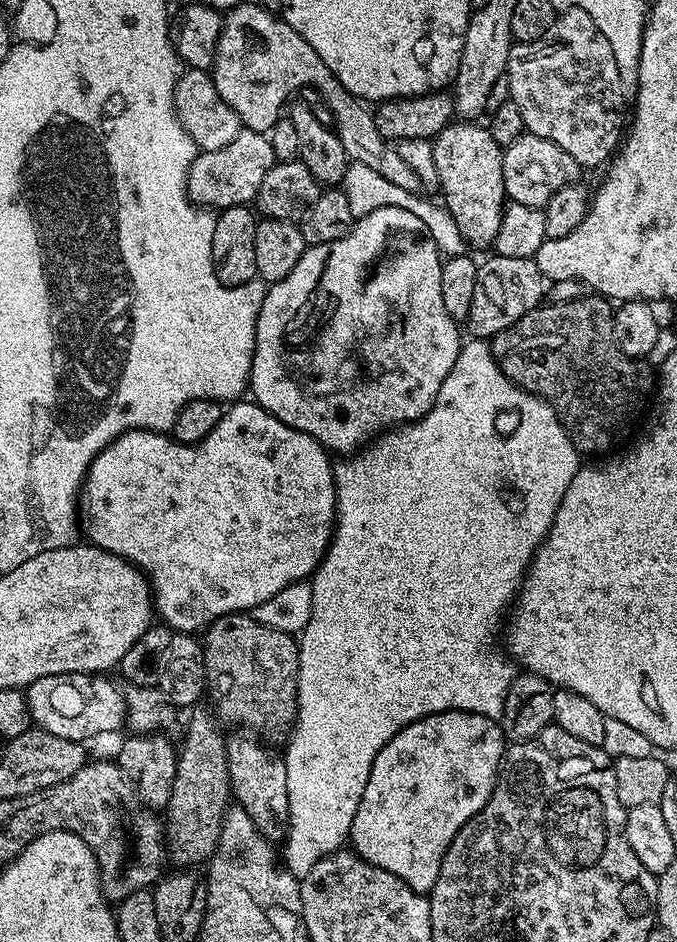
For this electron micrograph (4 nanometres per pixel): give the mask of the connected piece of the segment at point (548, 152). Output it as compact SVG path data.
M531 134L519 136L504 148L502 158L502 178L504 179L504 195L513 204L543 208L545 202L562 186L575 184L581 179L582 169L562 146L550 142L546 138L538 138Z

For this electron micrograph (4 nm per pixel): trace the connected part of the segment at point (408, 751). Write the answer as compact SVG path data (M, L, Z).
M439 712L433 716L423 716L421 720L415 720L410 726L406 726L398 734L394 734L394 738L390 738L390 742L386 742L386 746L382 746L382 750L378 750L378 754L374 758L374 766L370 770L366 790L362 790L362 802L358 802L358 810L354 814L350 833L351 851L361 856L367 864L373 864L402 878L402 882L406 882L406 886L410 886L414 891L431 893L434 882L438 882L438 870L442 866L442 858L446 854L450 842L454 842L454 838L460 833L462 826L466 826L466 822L470 822L470 818L474 818L474 814L478 814L482 810L482 806L486 806L486 802L491 798L492 787L496 784L505 751L506 737L503 727L497 721L486 718L482 714Z

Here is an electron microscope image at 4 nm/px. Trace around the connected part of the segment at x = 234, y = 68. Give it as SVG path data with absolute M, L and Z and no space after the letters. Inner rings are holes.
M240 2L235 8L227 9L210 75L218 94L222 94L222 102L238 114L241 125L265 134L271 130L273 119L279 117L289 103L288 95L295 88L316 88L332 115L336 137L342 142L349 161L370 166L370 170L382 174L386 182L394 182L394 186L402 186L402 190L421 191L422 185L414 170L402 162L395 147L376 129L376 117L369 109L368 112L364 109L367 108L365 101L350 94L346 86L338 82L330 66L314 54L314 46L310 46L310 42L306 42L306 38L286 21L268 11L263 3Z

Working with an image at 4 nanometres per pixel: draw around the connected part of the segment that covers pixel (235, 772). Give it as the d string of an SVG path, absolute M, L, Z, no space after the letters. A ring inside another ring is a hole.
M229 735L226 740L228 749L228 773L232 783L231 795L235 803L250 814L254 826L270 842L283 841L288 830L288 791L286 790L286 766L283 755L275 752L267 743L259 744L251 740L251 735Z

